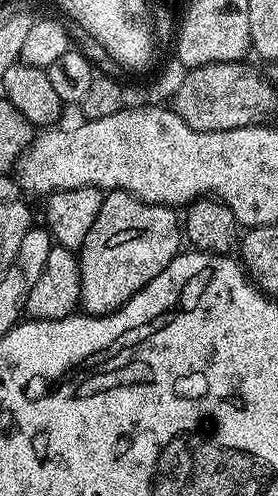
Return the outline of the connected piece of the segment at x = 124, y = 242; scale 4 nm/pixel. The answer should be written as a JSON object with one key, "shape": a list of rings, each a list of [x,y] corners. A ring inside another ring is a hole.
{"shape":[[[110,190],[79,251],[80,309],[90,316],[110,314],[139,292],[183,250],[183,226],[174,207],[145,202],[126,190]]]}

